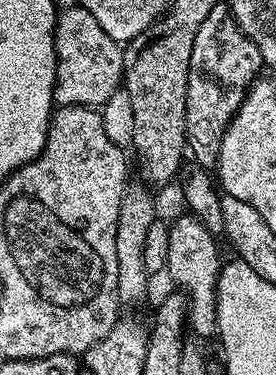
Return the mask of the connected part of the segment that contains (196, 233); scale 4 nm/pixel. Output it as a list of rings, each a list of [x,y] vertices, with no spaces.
[[[193,214],[172,220],[168,234],[168,262],[166,272],[177,287],[186,293],[188,328],[198,336],[213,337],[216,332],[216,286],[223,261],[218,260],[219,241]]]

